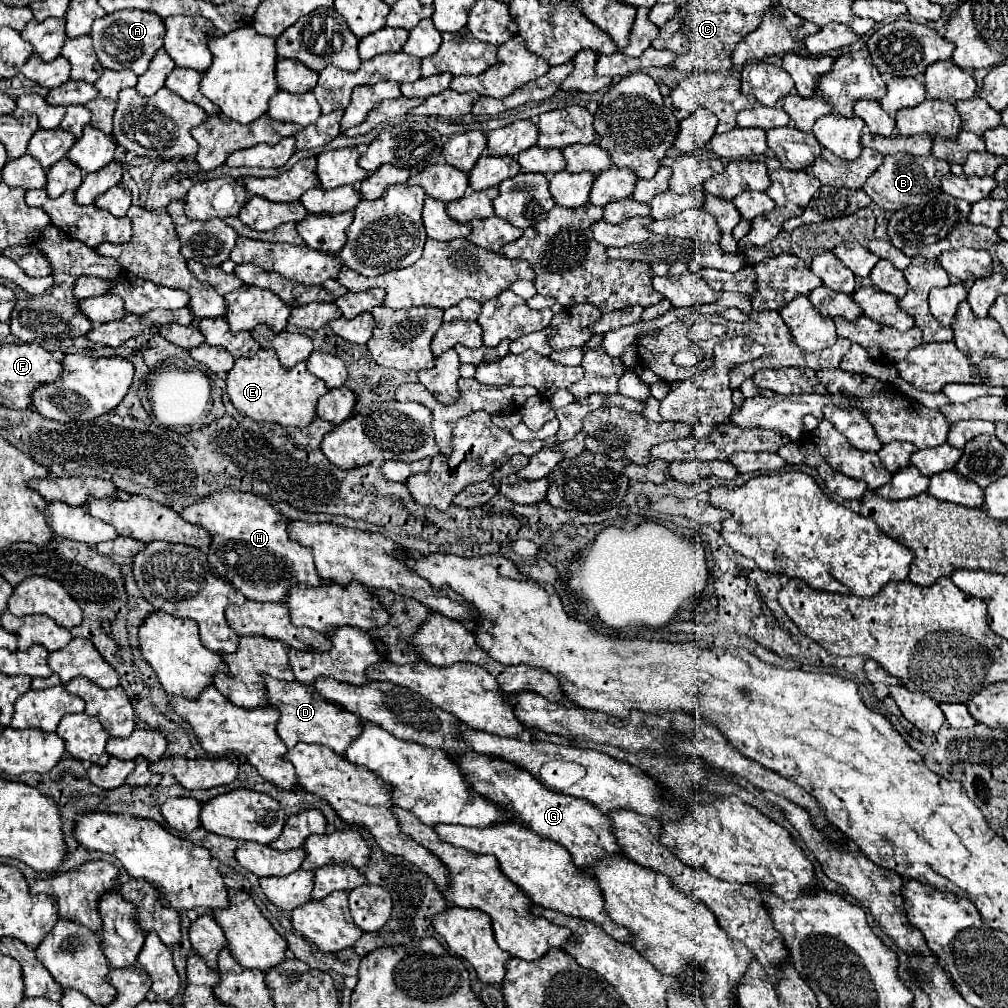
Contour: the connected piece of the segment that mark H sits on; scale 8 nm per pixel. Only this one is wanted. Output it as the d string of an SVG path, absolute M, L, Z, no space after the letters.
M221 489L211 493L209 499L185 507L181 517L207 529L211 535L207 555L211 569L239 589L247 599L261 603L285 603L291 587L297 583L321 587L311 549L289 537L287 517L269 499L253 493L241 493L237 489Z

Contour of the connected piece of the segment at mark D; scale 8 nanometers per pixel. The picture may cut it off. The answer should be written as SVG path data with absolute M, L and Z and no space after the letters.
M265 677L265 685L267 685L267 695L269 695L271 707L281 711L279 737L283 739L287 749L293 749L299 741L305 741L305 743L325 745L331 751L335 751L339 757L343 757L345 749L363 731L363 719L355 717L353 713L347 713L341 705L335 705L335 703L323 699L315 691L315 687L299 685L297 681L293 681L293 683L277 681L273 677Z

